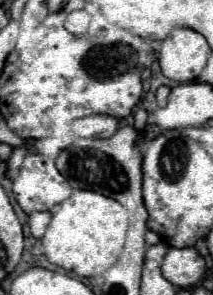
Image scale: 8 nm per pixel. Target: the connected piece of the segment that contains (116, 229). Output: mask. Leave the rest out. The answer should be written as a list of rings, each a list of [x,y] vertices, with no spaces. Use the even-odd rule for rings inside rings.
[[[74,189],[74,193],[52,211],[52,221],[42,237],[42,245],[52,265],[72,271],[78,277],[94,277],[116,263],[124,247],[126,231],[128,211],[118,201],[94,191]]]

